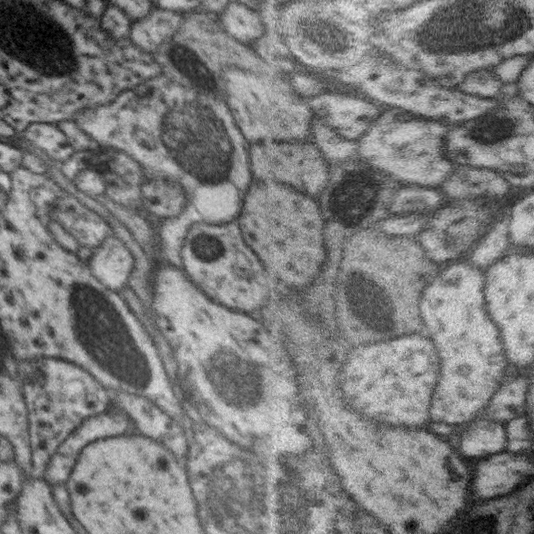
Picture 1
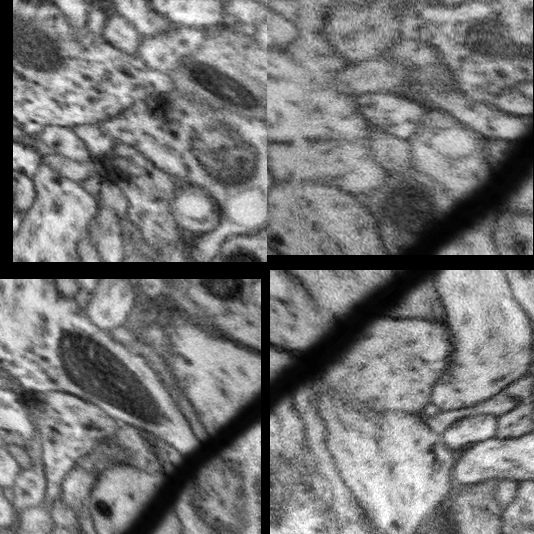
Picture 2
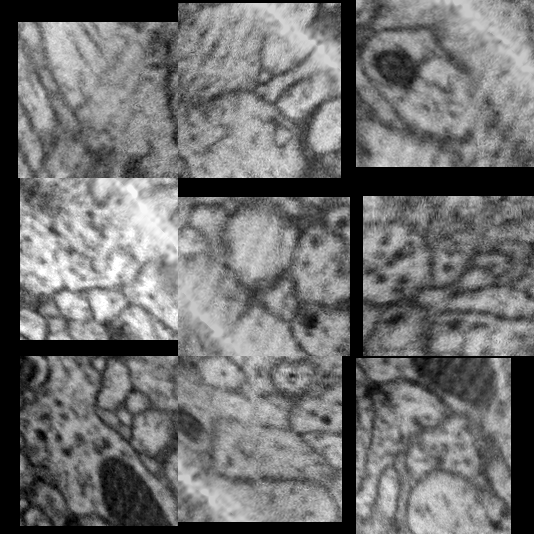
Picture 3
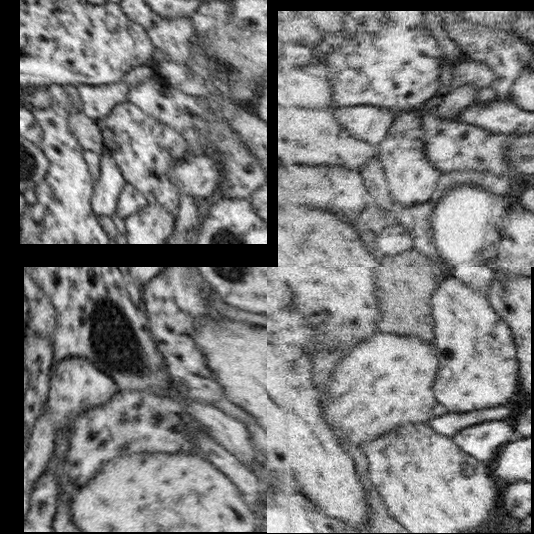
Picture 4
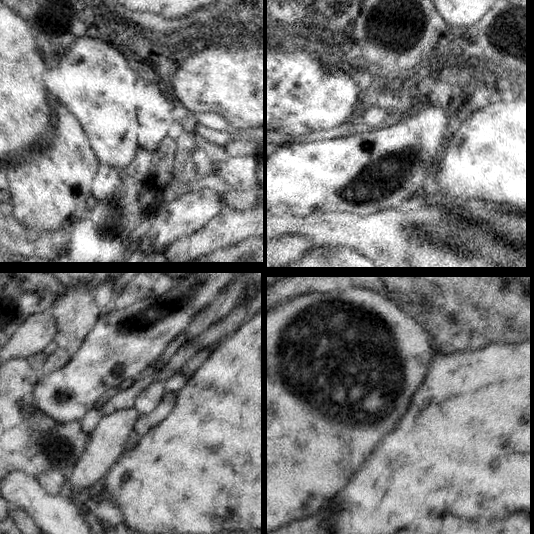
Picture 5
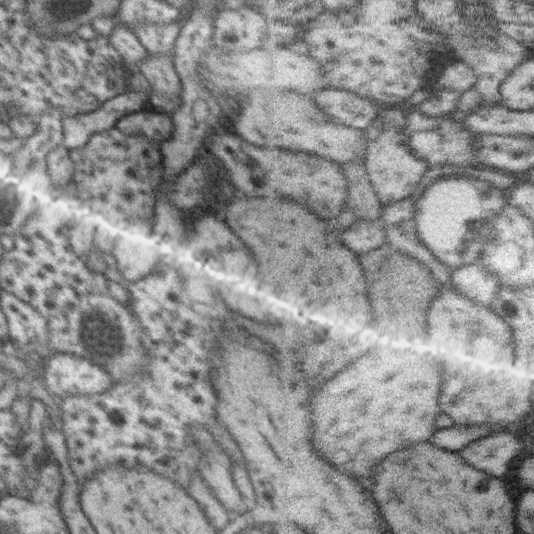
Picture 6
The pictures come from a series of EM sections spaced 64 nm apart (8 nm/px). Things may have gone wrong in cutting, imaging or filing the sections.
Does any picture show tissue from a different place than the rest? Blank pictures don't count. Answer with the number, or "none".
5

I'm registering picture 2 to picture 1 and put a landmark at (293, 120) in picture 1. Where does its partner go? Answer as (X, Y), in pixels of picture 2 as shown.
(333, 115)

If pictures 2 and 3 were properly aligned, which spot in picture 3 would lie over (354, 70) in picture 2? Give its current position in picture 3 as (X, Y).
(296, 408)

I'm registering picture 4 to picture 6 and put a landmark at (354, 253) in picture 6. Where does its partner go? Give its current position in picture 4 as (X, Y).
(379, 261)

